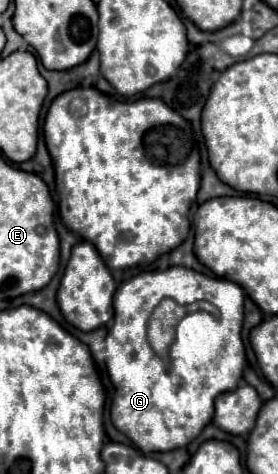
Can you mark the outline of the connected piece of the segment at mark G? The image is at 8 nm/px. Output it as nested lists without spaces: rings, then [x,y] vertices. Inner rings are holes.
[[[175,265],[165,271],[145,271],[124,281],[115,291],[113,305],[115,323],[105,337],[105,361],[101,357],[94,358],[98,369],[109,373],[109,379],[117,389],[111,403],[113,425],[143,453],[173,451],[189,445],[211,421],[215,397],[223,391],[233,391],[241,379],[245,363],[245,347],[243,341],[239,343],[239,313],[243,325],[243,289],[237,283]],[[165,297],[175,299],[179,305],[209,301],[219,307],[221,327],[225,327],[223,343],[203,345],[197,361],[169,363],[167,371],[163,371],[163,359],[159,359],[147,339],[147,321]]]

